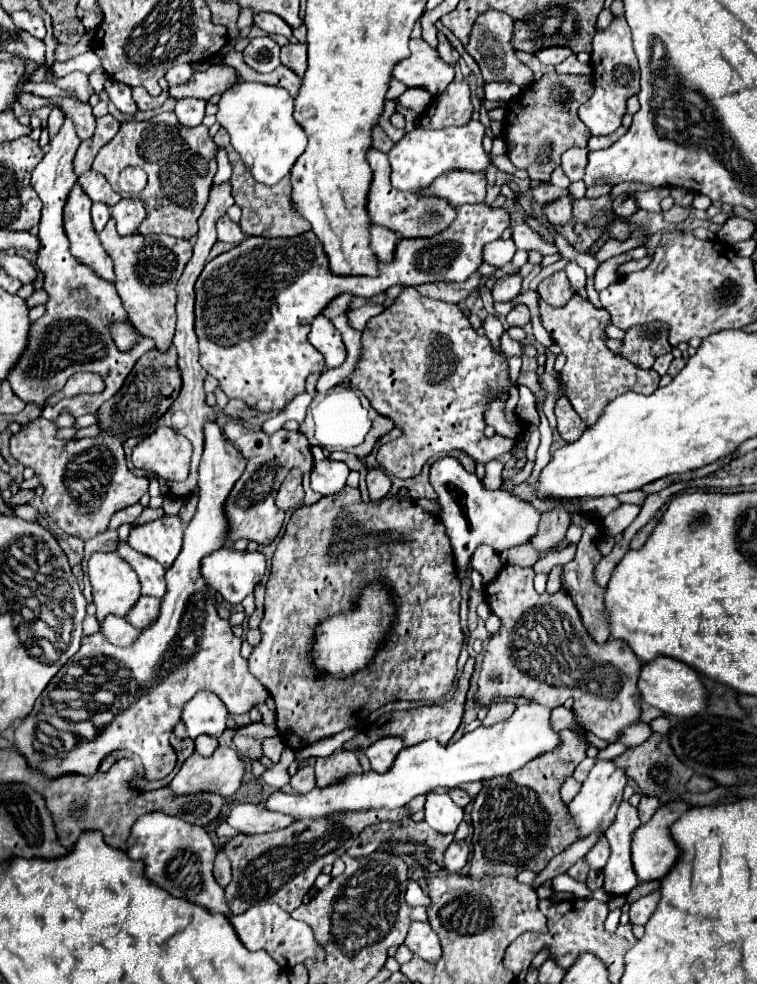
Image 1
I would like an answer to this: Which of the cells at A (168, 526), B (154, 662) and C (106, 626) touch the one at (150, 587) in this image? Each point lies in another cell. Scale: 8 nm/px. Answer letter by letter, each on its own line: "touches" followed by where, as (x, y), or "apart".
A: touches (146, 555)
B: touches (165, 584)
C: apart

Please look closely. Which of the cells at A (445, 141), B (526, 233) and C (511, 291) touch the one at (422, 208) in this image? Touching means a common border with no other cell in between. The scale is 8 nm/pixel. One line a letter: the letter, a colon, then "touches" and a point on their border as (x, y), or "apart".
A: touches (390, 181)
B: apart
C: apart

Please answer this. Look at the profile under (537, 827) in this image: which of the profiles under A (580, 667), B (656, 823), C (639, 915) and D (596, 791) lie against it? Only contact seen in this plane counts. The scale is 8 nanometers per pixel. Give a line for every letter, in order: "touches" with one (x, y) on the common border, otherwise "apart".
A: touches (579, 722)
B: apart
C: apart
D: touches (570, 821)

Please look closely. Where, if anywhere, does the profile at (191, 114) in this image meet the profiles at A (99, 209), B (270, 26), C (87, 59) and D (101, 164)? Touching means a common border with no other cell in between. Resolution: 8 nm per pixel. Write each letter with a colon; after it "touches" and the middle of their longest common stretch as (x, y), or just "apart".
A: apart
B: apart
C: apart
D: touches (183, 124)

